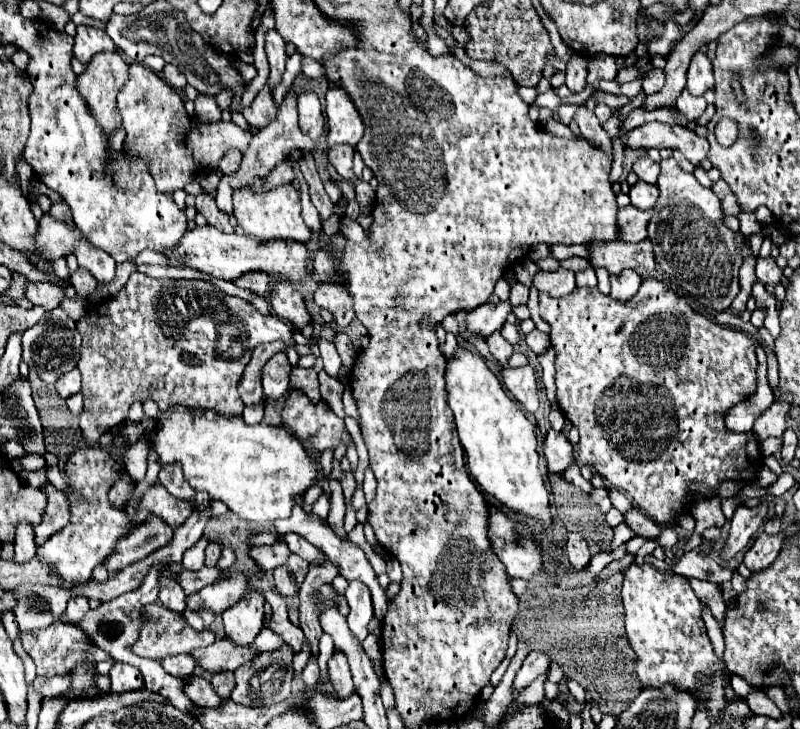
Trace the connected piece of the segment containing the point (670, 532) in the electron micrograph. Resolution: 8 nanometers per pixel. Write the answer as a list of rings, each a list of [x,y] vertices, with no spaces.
[[[663,527],[661,534],[654,540],[662,547],[673,547],[678,542],[678,537],[673,527]]]

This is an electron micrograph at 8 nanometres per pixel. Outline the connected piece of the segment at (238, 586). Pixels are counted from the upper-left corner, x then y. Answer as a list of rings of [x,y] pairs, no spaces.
[[[240,572],[232,574],[232,578],[224,578],[220,584],[212,584],[212,586],[204,586],[200,592],[194,592],[188,596],[186,600],[186,608],[190,610],[202,610],[202,608],[210,608],[212,612],[222,614],[226,608],[230,608],[232,604],[236,604],[244,592],[248,590],[244,576]]]

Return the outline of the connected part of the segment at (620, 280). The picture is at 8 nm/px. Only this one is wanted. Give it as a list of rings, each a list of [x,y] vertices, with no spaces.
[[[622,270],[622,274],[616,274],[616,276],[612,274],[610,282],[612,282],[610,296],[616,300],[628,300],[638,292],[642,278],[634,274],[634,270]]]

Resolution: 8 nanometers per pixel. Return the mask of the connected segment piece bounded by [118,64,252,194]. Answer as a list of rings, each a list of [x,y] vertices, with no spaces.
[[[130,64],[130,78],[118,92],[118,110],[126,130],[124,154],[132,160],[142,158],[150,168],[158,192],[172,194],[194,182],[206,168],[216,168],[228,150],[246,152],[252,134],[234,122],[198,124],[188,116],[182,96],[168,86],[158,74],[142,64]]]

